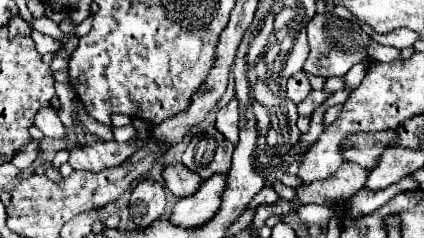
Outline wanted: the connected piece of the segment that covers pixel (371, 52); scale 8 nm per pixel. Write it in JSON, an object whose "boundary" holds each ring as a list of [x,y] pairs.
{"boundary":[[[370,37],[370,45],[368,45],[368,57],[370,57],[370,59],[388,63],[388,61],[398,59],[400,54],[401,50],[386,45],[380,45],[380,43],[374,41],[374,37]]]}

